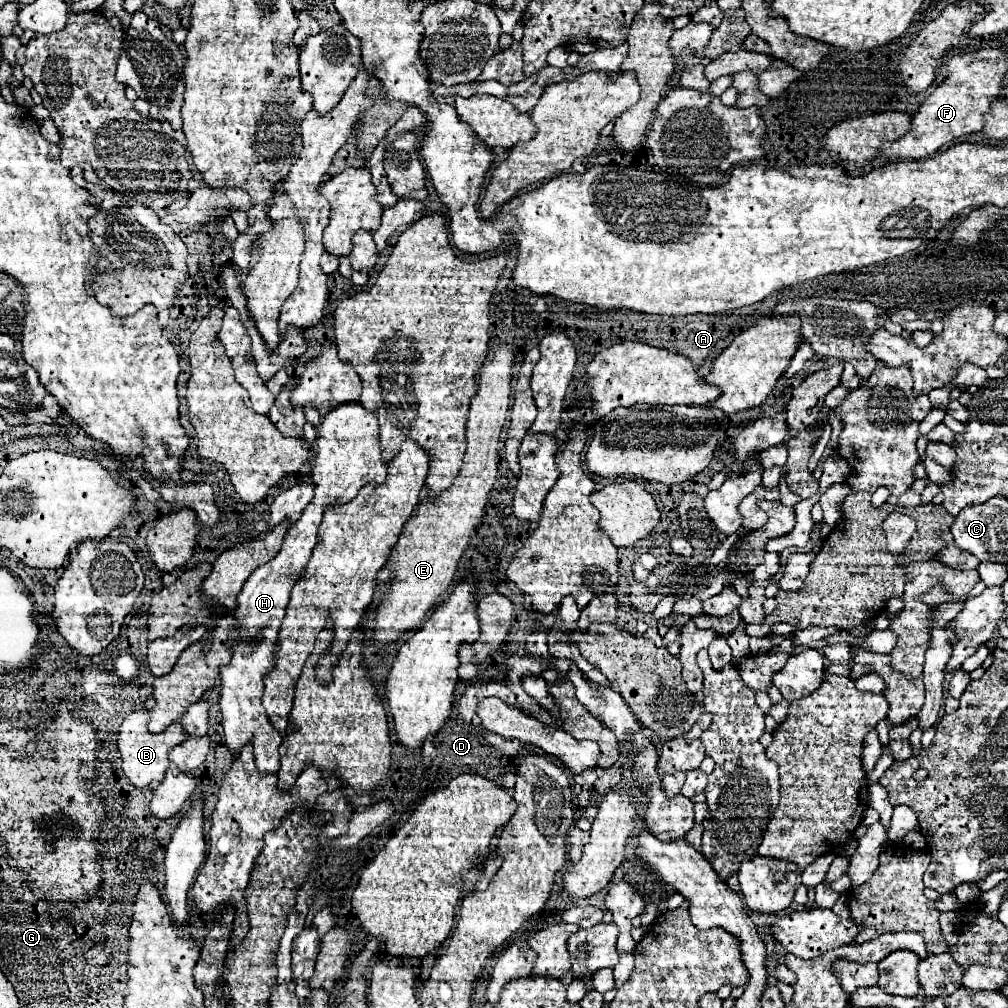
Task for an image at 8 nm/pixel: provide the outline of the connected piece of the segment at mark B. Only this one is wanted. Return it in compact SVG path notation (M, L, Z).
M142 709L142 711L130 713L118 731L118 749L122 755L122 769L126 777L130 779L130 783L136 787L152 787L156 783L162 783L166 767L170 765L168 751L186 739L184 729L180 725L170 725L160 735L152 735L146 729L146 725L148 725L148 711Z

